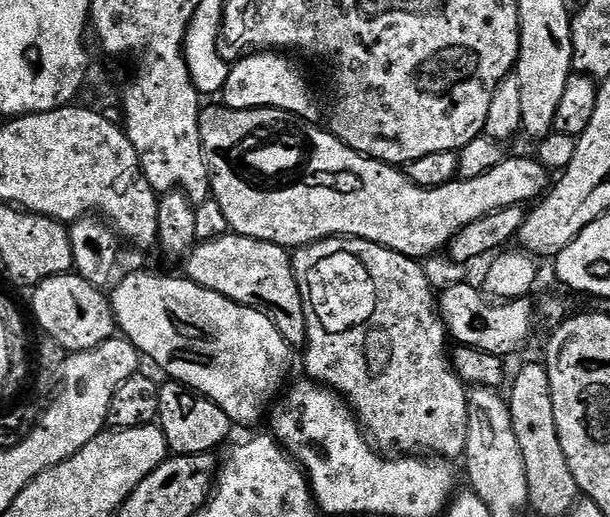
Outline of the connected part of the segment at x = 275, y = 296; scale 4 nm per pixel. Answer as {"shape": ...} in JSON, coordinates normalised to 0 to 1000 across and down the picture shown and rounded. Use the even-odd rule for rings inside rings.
{"shape":[[[382,449],[349,460],[346,468],[325,468],[303,501],[303,536],[311,544],[361,565],[395,592],[430,600],[452,627],[477,671],[502,667],[502,603],[495,561],[482,532],[479,491],[467,476],[400,460]]]}

